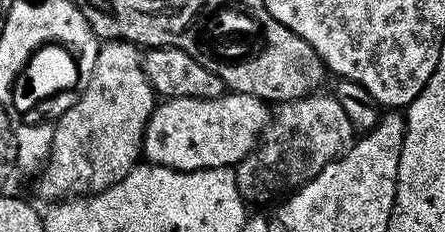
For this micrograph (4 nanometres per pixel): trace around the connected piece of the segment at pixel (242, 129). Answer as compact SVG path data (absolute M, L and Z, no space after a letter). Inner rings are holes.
M228 92L217 100L197 100L196 98L172 98L156 105L155 114L149 120L147 131L143 137L143 153L146 161L152 166L166 166L168 170L174 170L188 174L195 174L199 170L226 170L238 167L244 162L255 147L263 141L263 134L273 121L273 114L268 103L249 95L241 95ZM179 110L187 110L187 138L175 125L179 122ZM178 146L183 146L183 158L171 158L171 153Z

